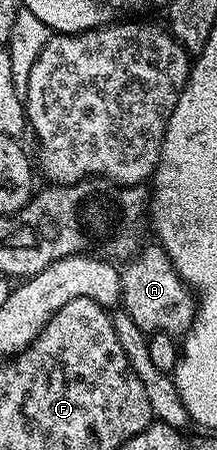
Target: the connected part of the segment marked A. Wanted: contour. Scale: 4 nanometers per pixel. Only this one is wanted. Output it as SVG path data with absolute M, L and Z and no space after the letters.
M158 245L144 246L139 254L131 256L122 264L119 277L121 307L137 321L142 331L161 335L186 336L195 320L196 296L179 278L175 262L167 250Z

